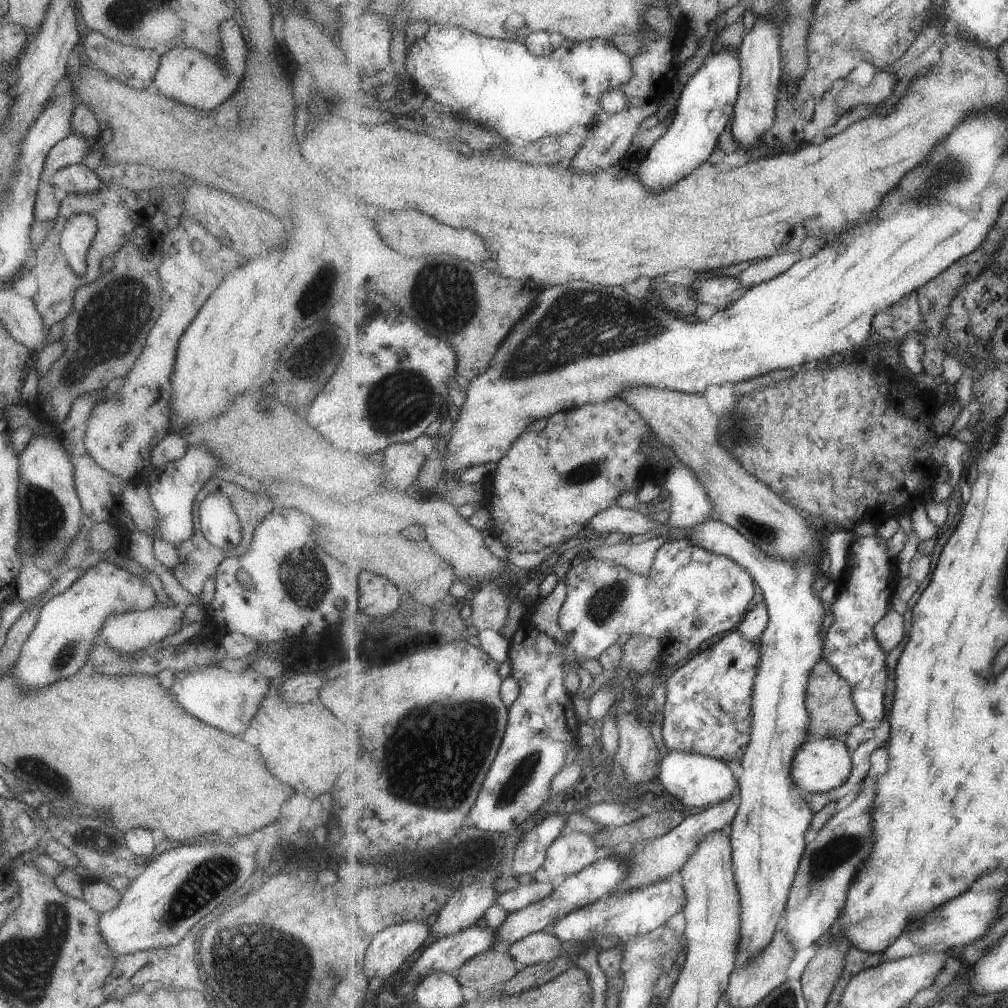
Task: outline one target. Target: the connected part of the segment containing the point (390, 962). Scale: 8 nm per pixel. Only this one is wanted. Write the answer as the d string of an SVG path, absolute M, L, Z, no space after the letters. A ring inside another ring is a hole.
M423 921L400 923L376 935L367 956L363 983L366 986L378 978L390 978L396 974L412 956L422 950L433 934L432 927Z

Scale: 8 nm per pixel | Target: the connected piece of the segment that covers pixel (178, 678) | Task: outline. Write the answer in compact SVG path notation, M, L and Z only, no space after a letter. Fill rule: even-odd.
M217 665L204 671L198 669L193 672L176 672L167 682L168 690L188 714L239 737L243 737L246 730L251 730L251 720L269 692L271 684L272 680L250 666L244 672L236 673Z

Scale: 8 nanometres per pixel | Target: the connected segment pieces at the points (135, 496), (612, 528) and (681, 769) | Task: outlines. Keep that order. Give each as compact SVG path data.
M130 482L124 487L122 498L123 508L132 515L136 532L144 534L159 528L159 514L153 505L146 484Z
M616 504L611 509L606 509L598 513L589 524L593 530L601 532L602 535L612 534L612 532L623 532L634 536L636 534L646 534L650 530L660 528L662 524L654 522L650 518L650 513L642 514L637 510L630 510Z
M668 749L660 762L659 778L663 786L684 805L690 808L711 809L727 799L732 799L741 786L728 761L710 755L686 753Z

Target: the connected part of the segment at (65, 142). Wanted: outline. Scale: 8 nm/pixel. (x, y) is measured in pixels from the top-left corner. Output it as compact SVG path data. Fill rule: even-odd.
M76 132L57 142L48 151L46 157L46 168L50 172L56 172L61 168L75 165L86 160L89 151L89 140L81 137Z

